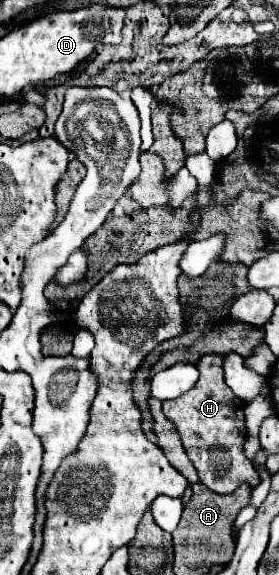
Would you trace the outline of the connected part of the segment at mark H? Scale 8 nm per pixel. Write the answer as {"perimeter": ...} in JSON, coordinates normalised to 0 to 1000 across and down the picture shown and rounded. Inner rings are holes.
{"perimeter":[[[728,617],[706,631],[713,663],[699,673],[634,694],[584,697],[584,718],[627,739],[656,781],[706,816],[713,840],[763,857],[835,857],[864,840],[892,840],[900,847],[928,840],[928,826],[871,777],[885,763],[871,729],[878,701],[806,670],[799,624],[806,617]]]}

